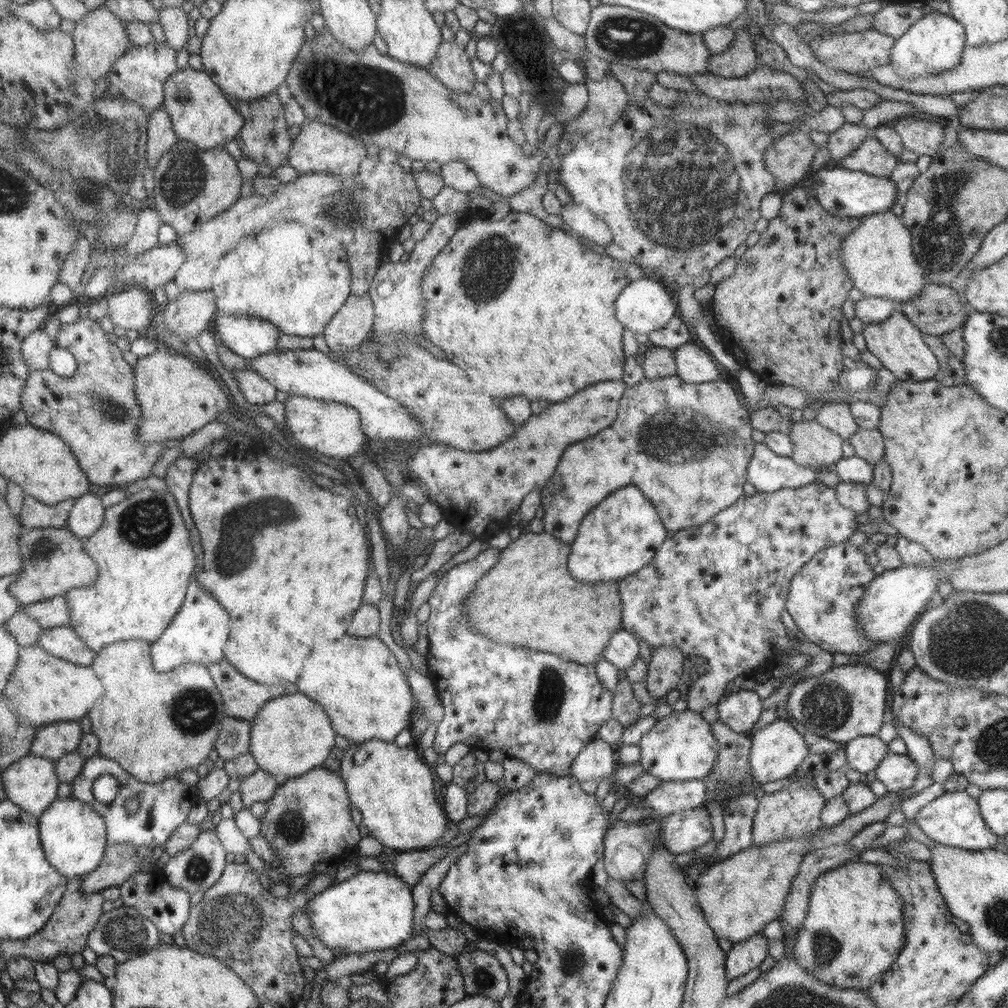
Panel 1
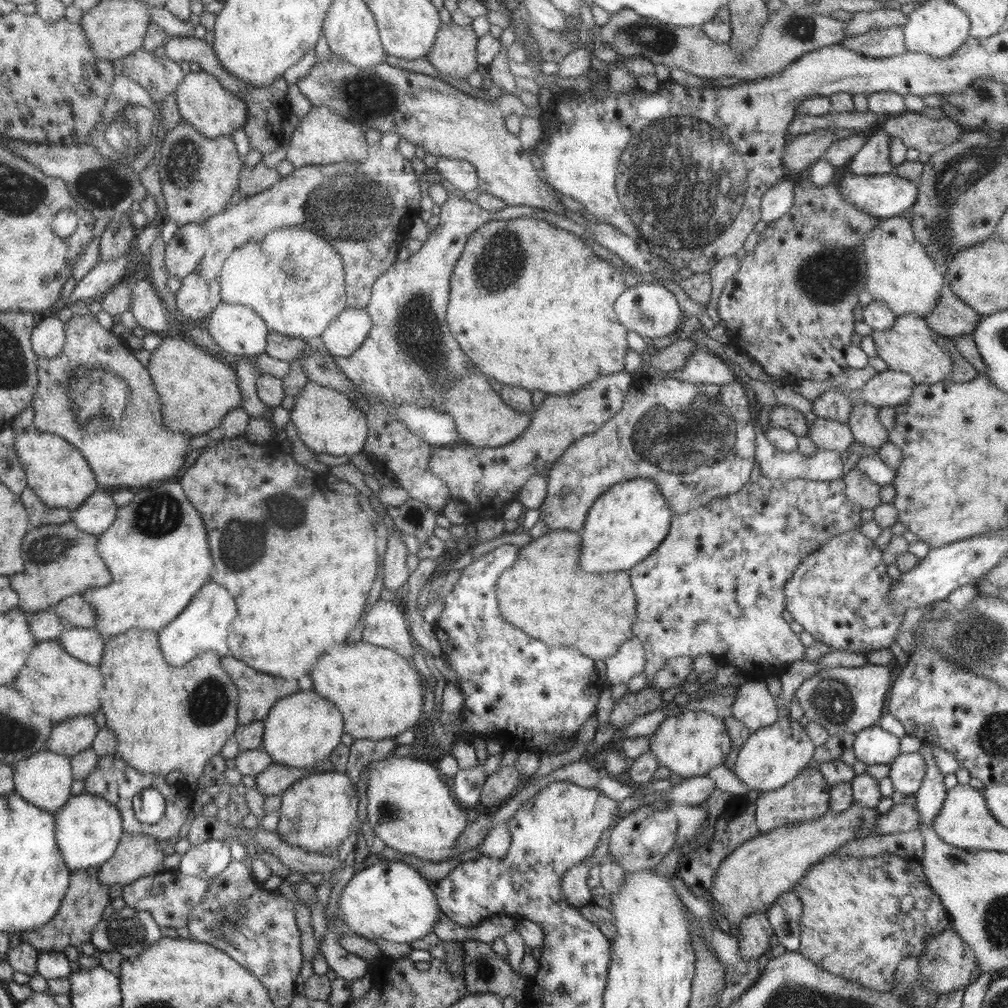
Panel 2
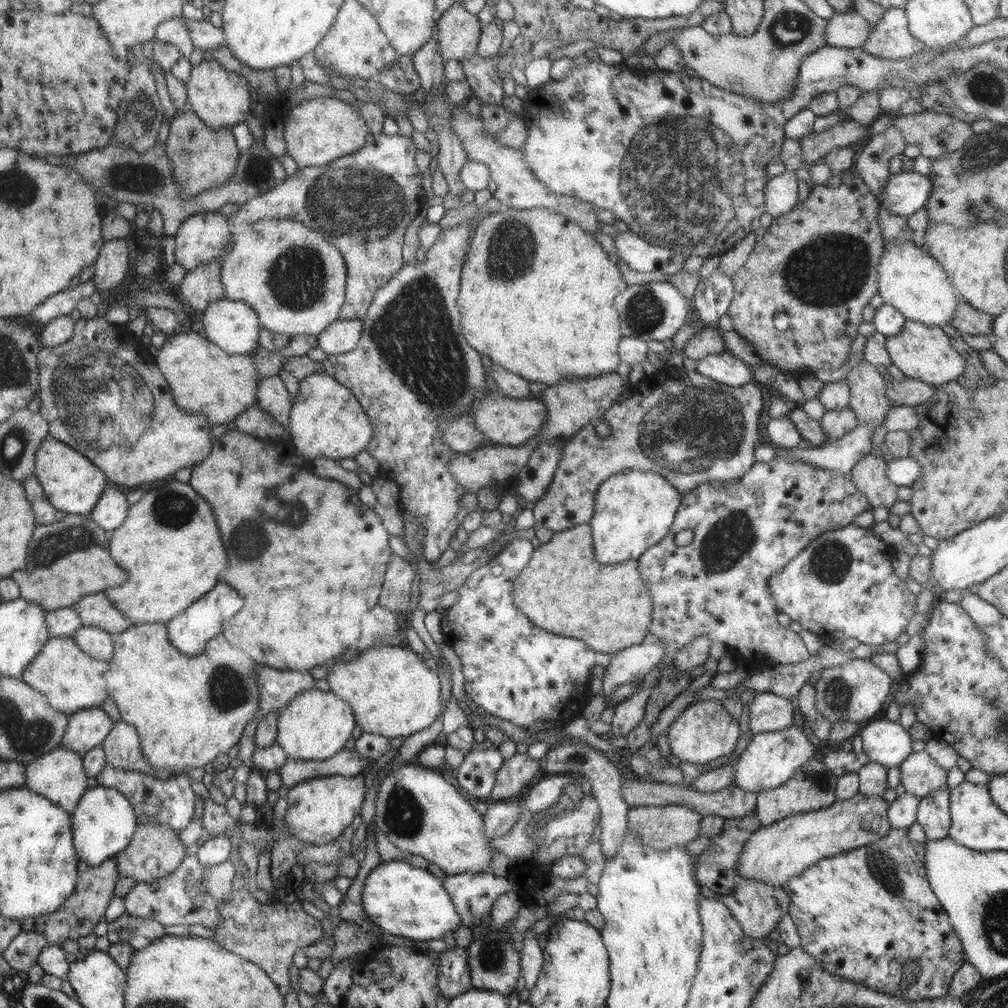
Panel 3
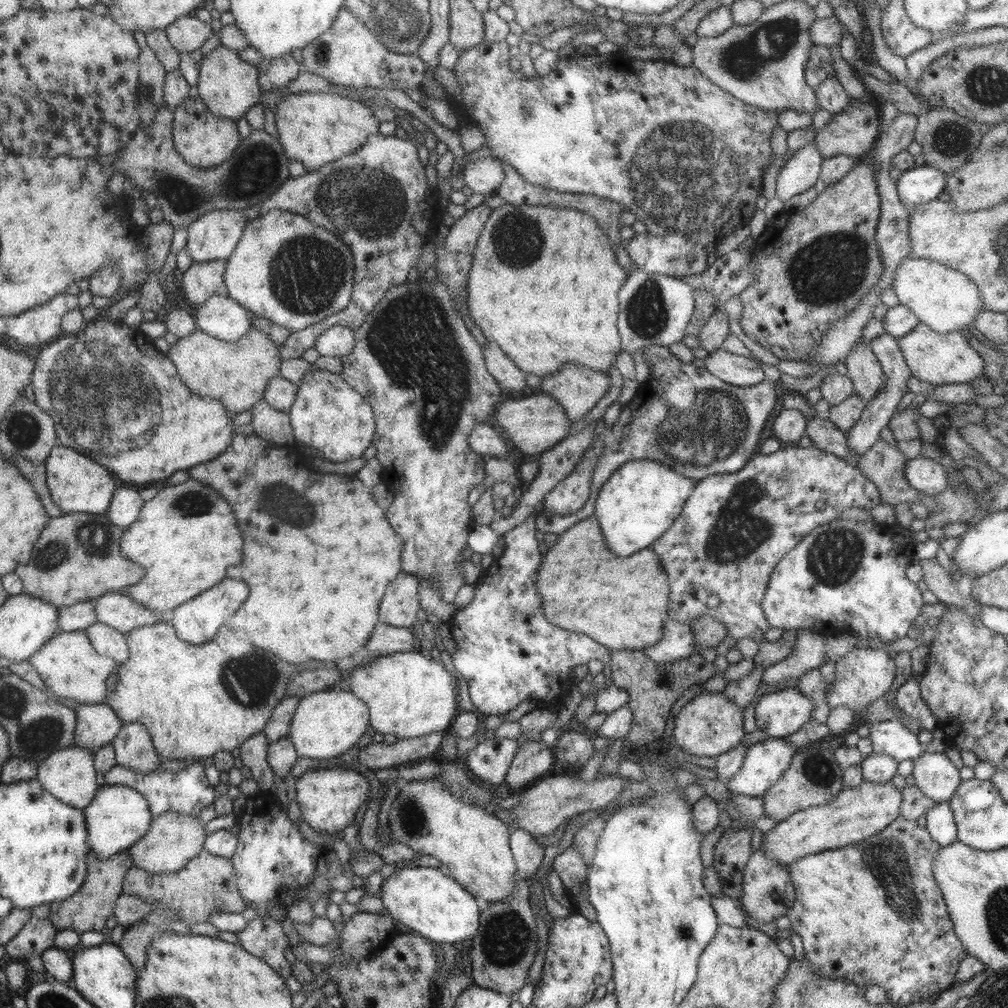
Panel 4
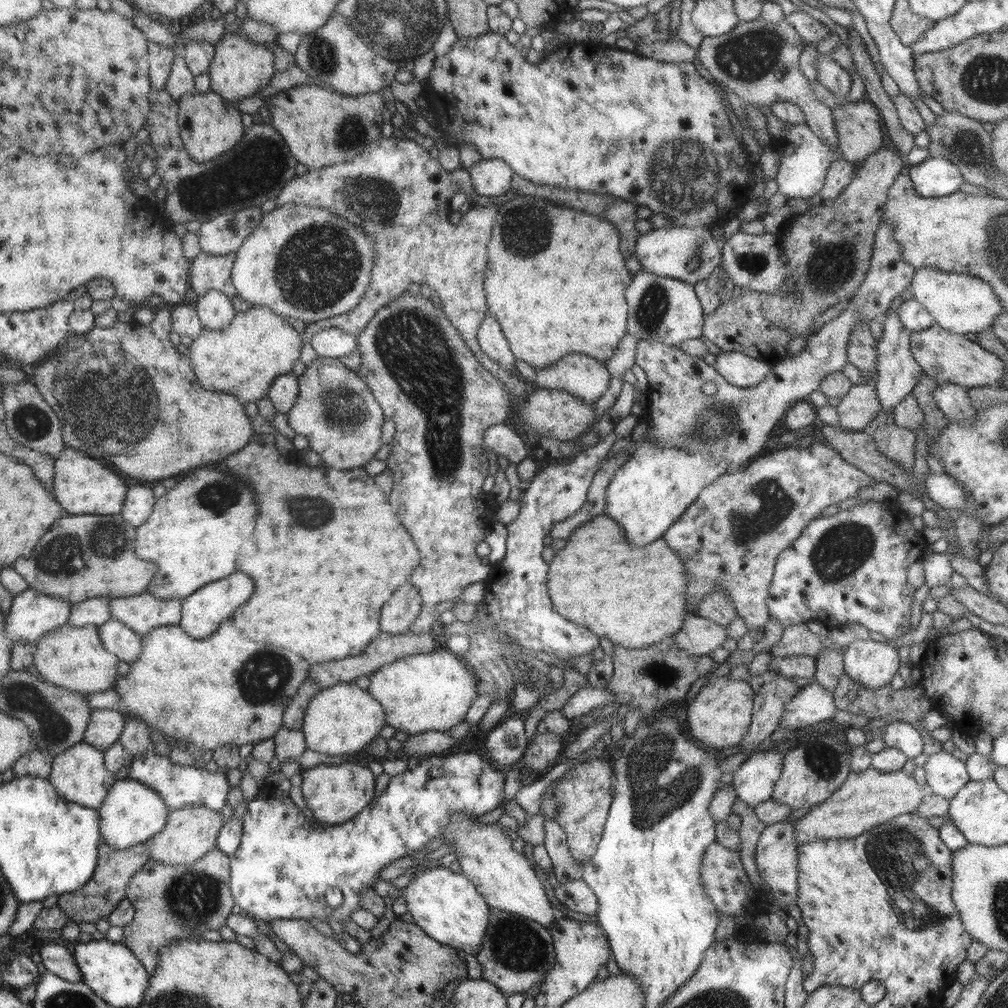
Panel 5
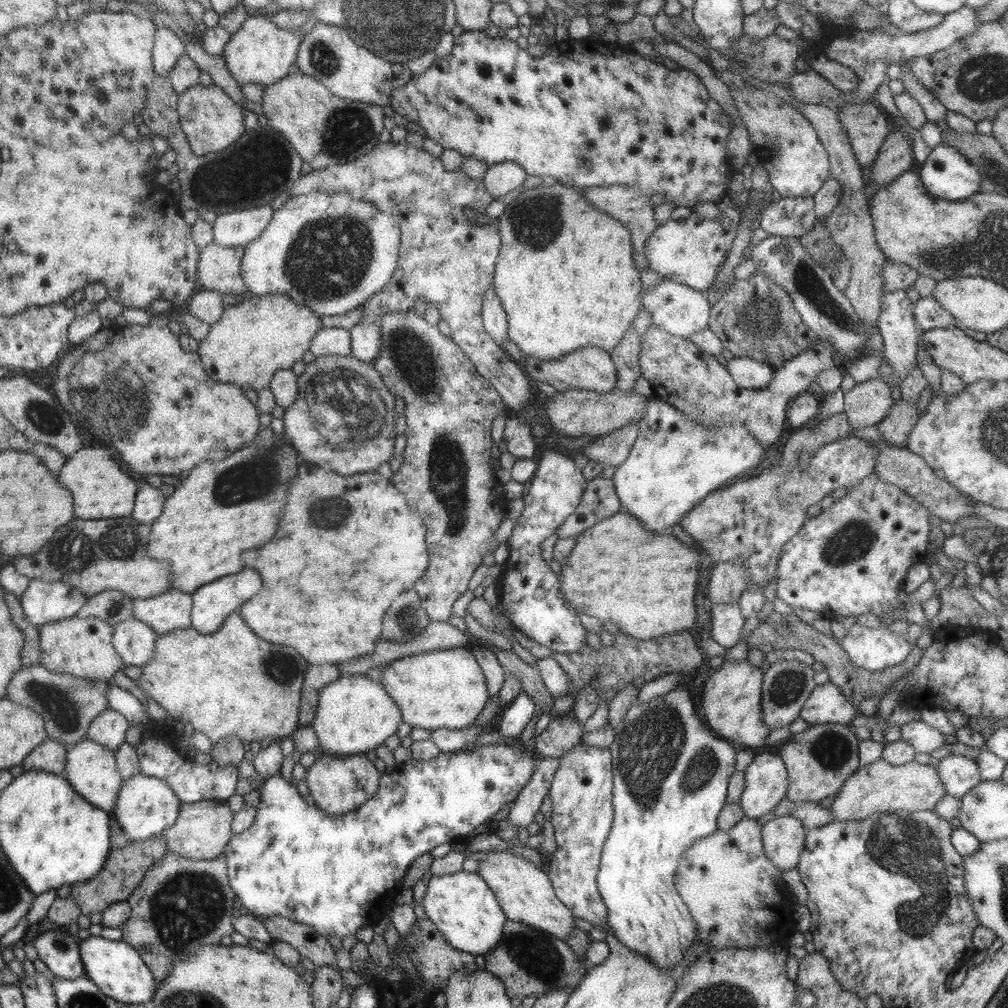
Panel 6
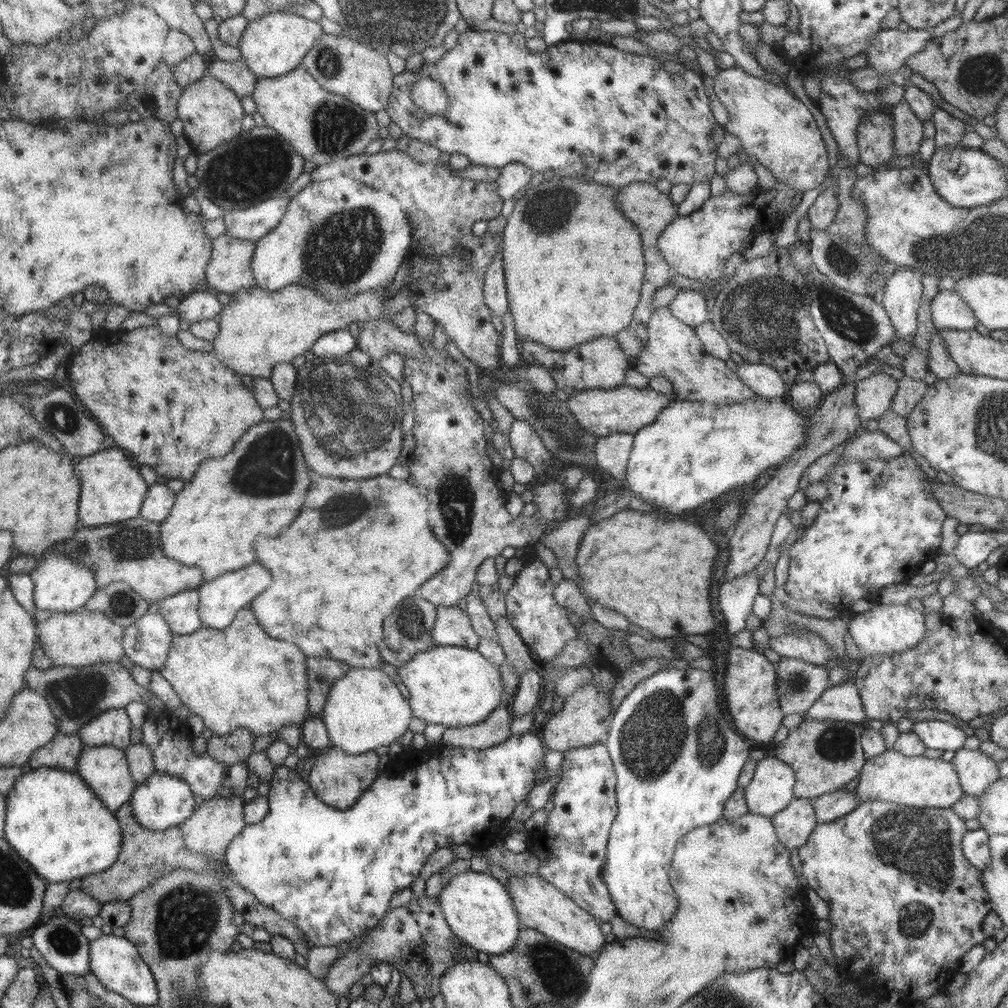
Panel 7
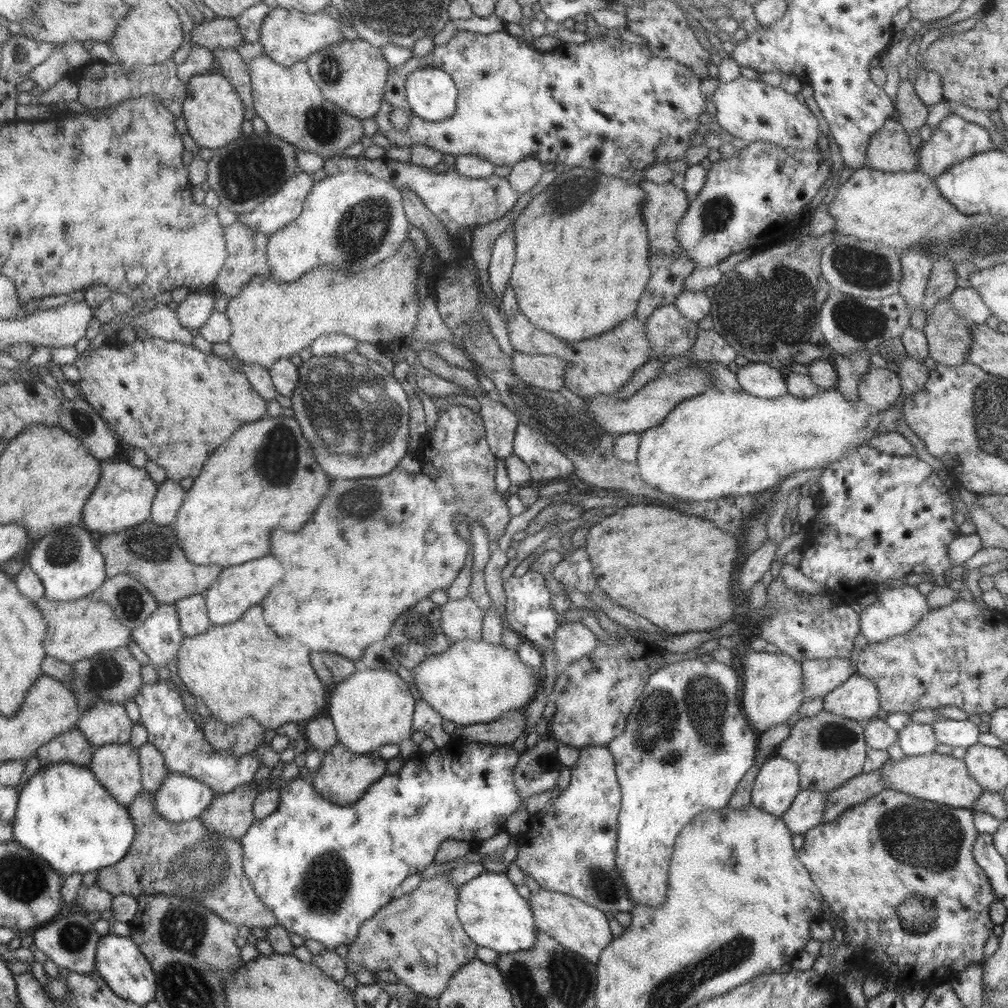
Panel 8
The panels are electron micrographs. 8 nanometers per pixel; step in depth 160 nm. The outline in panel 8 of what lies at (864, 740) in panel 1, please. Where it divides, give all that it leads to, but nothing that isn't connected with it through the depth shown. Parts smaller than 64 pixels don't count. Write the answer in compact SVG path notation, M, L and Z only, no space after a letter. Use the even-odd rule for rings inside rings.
M940 717L931 722L934 736L939 744L948 744L952 748L968 748L978 743L980 730L968 719L952 720Z

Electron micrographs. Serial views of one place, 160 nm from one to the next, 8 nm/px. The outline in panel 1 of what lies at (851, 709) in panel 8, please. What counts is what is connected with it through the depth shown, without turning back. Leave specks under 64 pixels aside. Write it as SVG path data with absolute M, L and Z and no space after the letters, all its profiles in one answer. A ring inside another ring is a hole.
M749 689L729 693L716 704L718 721L740 734L749 733L762 714L762 698Z

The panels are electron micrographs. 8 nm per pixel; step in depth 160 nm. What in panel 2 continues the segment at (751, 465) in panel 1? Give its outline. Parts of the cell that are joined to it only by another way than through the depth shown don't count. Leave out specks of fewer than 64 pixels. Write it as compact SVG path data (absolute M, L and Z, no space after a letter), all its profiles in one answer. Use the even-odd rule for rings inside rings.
M757 430L755 434L755 462L759 466L762 476L766 478L778 478L783 480L804 479L828 482L842 478L843 464L847 453L832 450L817 450L810 457L794 452L782 452L778 450L768 439L764 432Z

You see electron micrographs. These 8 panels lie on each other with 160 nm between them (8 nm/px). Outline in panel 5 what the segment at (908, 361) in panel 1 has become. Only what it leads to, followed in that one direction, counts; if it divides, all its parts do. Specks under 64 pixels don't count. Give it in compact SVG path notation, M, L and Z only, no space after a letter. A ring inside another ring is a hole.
M936 323L923 331L911 331L909 349L923 372L939 385L952 383L967 389L994 386L1005 373L1005 362L999 356L984 350L976 341L948 332Z

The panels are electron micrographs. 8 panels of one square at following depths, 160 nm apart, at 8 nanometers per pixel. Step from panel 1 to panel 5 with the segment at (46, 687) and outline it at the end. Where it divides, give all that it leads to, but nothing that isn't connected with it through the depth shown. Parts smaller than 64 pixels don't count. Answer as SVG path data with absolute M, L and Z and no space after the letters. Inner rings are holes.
M69 624L56 628L56 630L48 632L44 635L39 642L35 643L36 654L34 654L34 666L41 676L47 681L61 686L70 692L77 692L78 694L102 693L110 690L115 686L116 676L116 664L119 664L120 660L108 650L104 649L102 637L99 635L98 626L86 626L82 628L74 628Z

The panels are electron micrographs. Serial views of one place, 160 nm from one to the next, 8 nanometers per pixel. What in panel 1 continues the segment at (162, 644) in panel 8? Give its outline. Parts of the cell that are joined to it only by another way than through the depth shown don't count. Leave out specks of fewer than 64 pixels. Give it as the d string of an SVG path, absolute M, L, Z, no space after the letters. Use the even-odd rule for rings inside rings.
M70 626L44 629L37 642L37 646L62 660L88 667L95 663L96 654L84 645L83 640Z

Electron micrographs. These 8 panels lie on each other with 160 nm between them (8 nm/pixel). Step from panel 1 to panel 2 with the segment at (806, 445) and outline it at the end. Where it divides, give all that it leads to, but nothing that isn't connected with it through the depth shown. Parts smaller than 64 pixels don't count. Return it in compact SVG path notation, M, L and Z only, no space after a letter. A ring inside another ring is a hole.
M817 418L807 428L806 435L814 442L817 450L832 450L845 454L855 446L851 428L846 422Z

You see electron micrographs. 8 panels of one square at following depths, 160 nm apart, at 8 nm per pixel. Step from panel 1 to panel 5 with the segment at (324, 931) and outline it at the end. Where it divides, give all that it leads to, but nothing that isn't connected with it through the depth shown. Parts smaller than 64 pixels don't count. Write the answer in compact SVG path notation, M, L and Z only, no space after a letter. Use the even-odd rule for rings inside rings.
M446 867L429 868L422 874L412 877L409 884L403 889L404 902L407 912L414 918L414 923L419 925L428 936L442 944L457 948L462 954L476 954L486 935L487 924L490 923L491 905L484 900L475 884L464 873L454 873Z

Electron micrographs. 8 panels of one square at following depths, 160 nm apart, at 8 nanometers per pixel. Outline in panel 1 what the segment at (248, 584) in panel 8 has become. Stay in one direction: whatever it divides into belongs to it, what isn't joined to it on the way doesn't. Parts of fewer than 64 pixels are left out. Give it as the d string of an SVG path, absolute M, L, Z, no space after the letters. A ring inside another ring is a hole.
M192 578L182 610L173 619L173 622L163 632L163 636L152 643L151 654L156 672L170 672L186 664L216 664L226 659L226 645L230 642L231 616L224 612L224 608L200 587L200 583Z

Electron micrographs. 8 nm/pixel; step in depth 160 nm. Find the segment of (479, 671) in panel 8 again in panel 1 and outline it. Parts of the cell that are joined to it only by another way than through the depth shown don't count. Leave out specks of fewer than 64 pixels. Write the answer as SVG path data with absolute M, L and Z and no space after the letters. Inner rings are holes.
M344 636L344 638L338 640L338 642L328 642L328 640L326 640L326 642L322 642L322 644L318 644L318 646L312 650L312 660L310 660L310 664L304 668L304 676L300 676L300 680L296 682L296 686L299 692L304 694L304 696L311 697L312 700L323 705L323 709L327 712L327 715L330 716L331 725L332 728L335 729L336 734L340 734L340 736L343 736L351 743L359 745L367 740L374 739L394 742L396 734L410 726L410 714L412 714L412 708L414 708L413 694L410 692L410 686L408 686L406 676L402 674L402 670L400 670L400 666L398 666L398 661L396 661L396 658L392 656L391 650L378 636L370 638L352 638L352 636Z

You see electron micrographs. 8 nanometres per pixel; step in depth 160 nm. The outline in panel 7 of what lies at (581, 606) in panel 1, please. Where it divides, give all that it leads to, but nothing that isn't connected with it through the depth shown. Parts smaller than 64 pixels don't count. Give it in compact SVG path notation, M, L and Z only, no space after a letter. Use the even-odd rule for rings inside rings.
M625 509L590 526L583 535L575 561L579 570L576 584L584 597L620 612L630 624L648 630L658 639L706 635L717 622L708 598L708 580L718 554L719 548L712 538L688 520L672 520L671 515L655 516L653 513Z

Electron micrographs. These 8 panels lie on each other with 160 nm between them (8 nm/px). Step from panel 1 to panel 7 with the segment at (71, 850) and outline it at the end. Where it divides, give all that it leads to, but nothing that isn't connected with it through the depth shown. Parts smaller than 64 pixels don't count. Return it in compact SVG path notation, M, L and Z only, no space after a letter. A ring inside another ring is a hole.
M156 772L149 776L145 783L137 784L130 803L136 822L142 828L162 831L178 827L190 819L200 800L196 794L192 793L188 783L180 780L179 777Z

